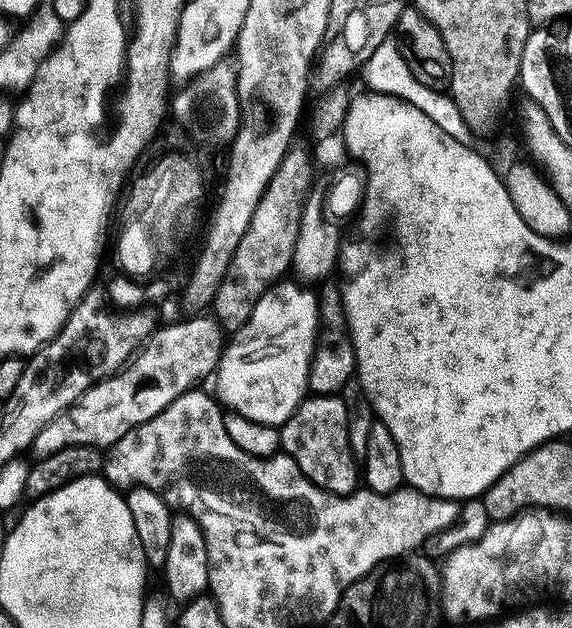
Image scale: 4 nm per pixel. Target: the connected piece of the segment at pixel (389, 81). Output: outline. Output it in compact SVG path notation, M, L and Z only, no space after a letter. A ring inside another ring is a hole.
M391 38L380 42L380 46L376 46L372 58L368 58L368 62L360 70L361 76L363 82L366 83L365 87L369 91L383 92L386 96L395 96L412 106L416 106L416 110L421 110L422 113L428 114L428 118L444 134L456 138L456 142L460 142L461 144L471 143L472 133L468 125L464 122L464 118L460 114L456 102L446 92L437 92L420 82L416 82L416 78L412 75L412 70L408 70L408 62L402 57L402 50L397 39Z

